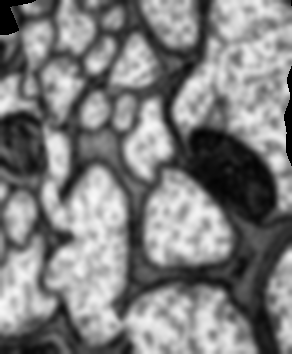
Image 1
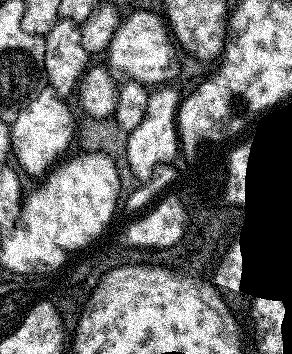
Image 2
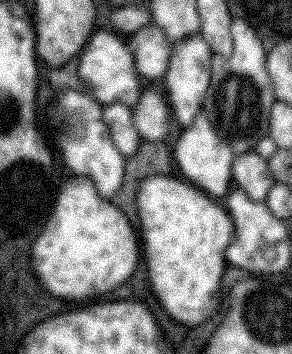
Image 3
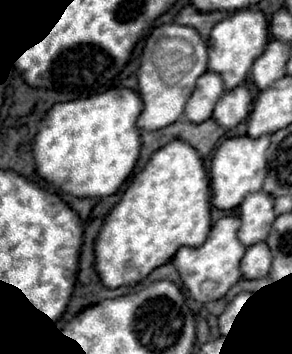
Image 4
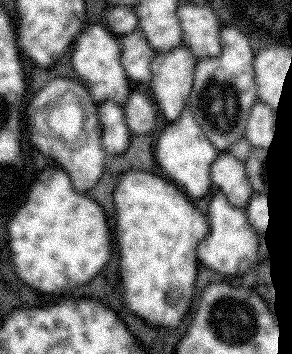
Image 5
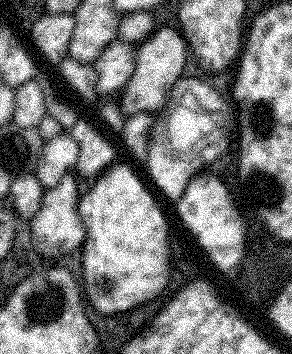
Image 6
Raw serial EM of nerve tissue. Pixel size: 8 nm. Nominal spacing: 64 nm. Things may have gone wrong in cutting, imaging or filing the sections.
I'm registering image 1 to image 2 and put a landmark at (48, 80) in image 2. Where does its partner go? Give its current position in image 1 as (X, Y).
(46, 111)

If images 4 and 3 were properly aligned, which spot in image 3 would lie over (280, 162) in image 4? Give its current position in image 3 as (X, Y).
(228, 123)

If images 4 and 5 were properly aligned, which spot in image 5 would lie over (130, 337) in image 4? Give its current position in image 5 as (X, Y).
(223, 349)

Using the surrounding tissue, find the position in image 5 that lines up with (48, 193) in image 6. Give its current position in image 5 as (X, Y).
(237, 215)

